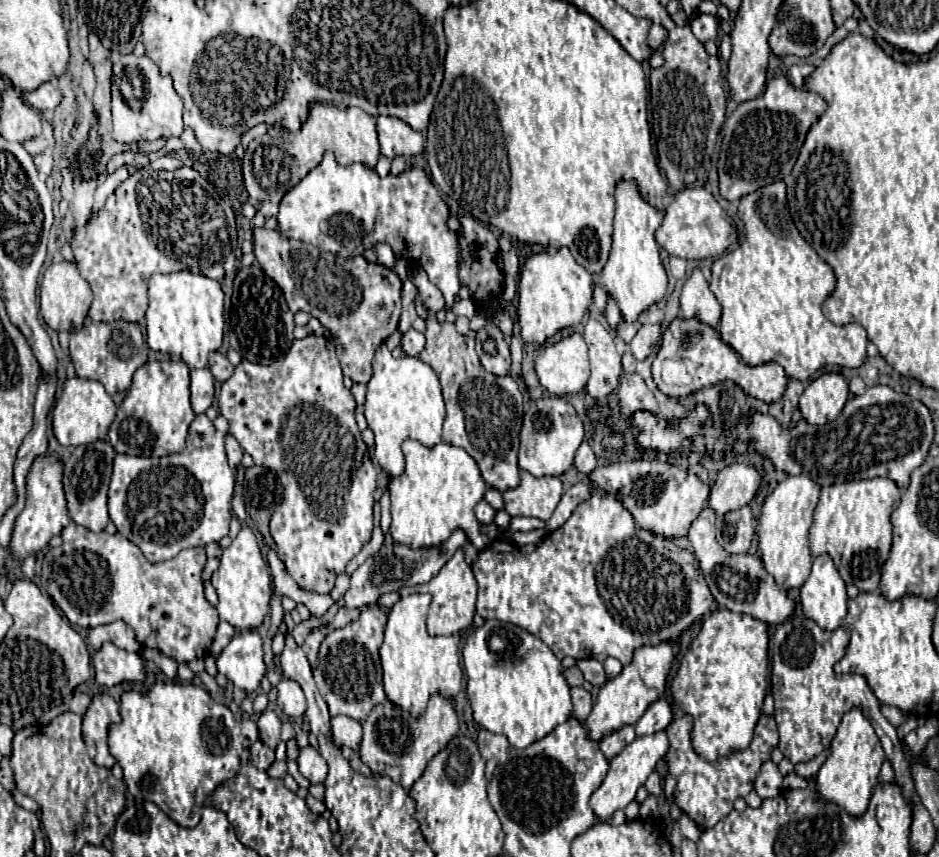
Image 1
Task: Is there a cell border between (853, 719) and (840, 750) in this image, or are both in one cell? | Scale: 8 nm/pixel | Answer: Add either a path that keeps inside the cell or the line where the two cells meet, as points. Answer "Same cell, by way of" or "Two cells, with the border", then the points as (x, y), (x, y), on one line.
Same cell, by way of (847, 745)

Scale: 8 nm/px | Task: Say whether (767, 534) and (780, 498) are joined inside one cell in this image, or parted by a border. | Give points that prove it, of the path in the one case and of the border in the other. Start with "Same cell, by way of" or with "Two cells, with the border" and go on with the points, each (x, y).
Same cell, by way of (773, 511)

